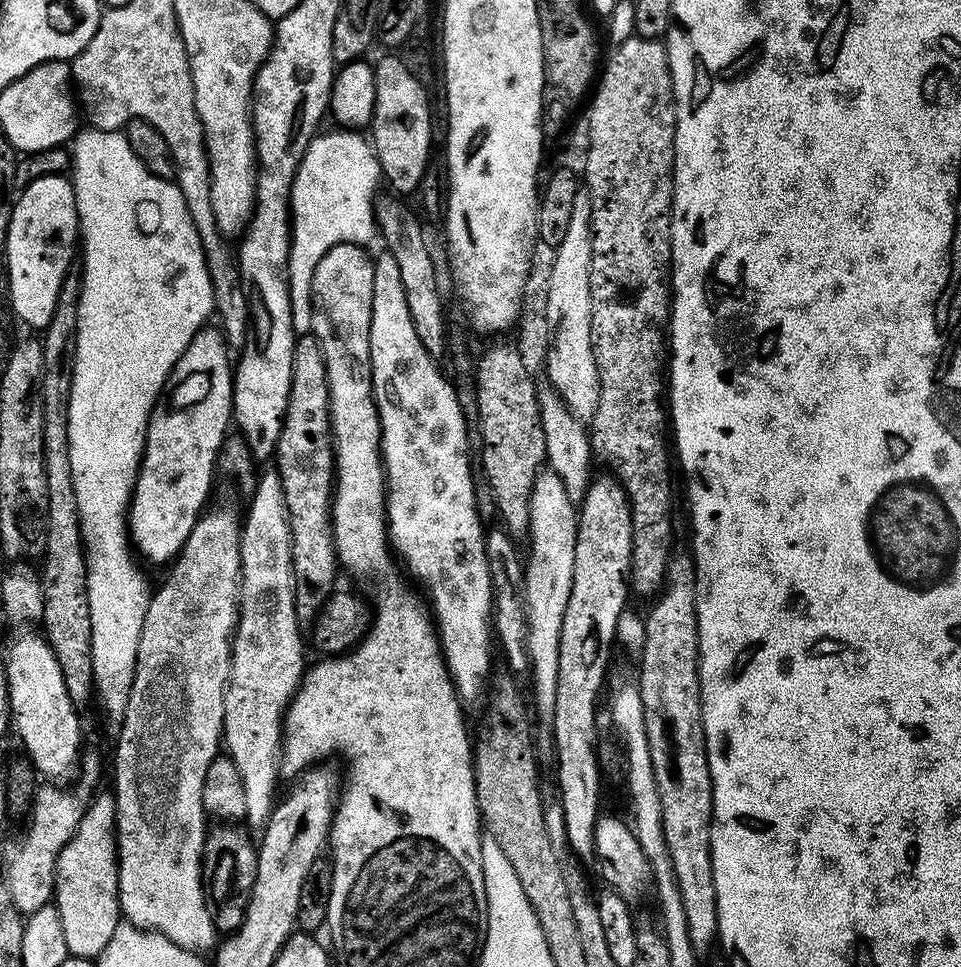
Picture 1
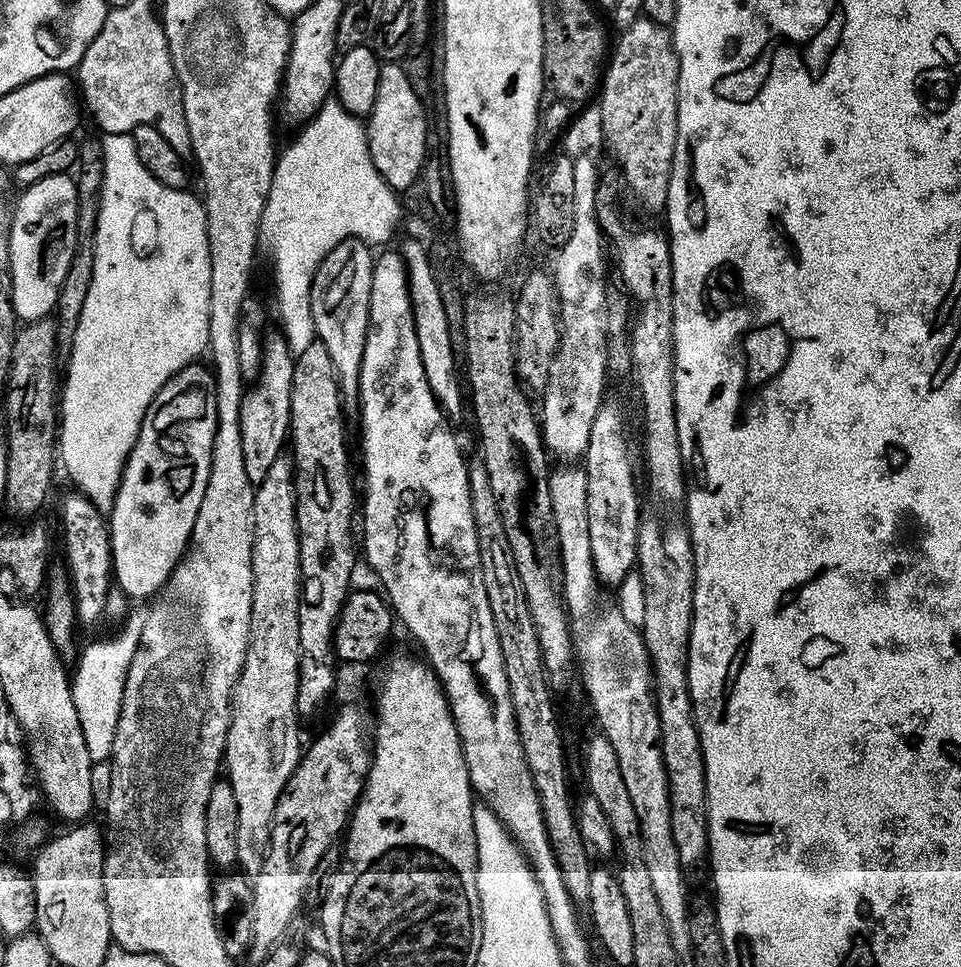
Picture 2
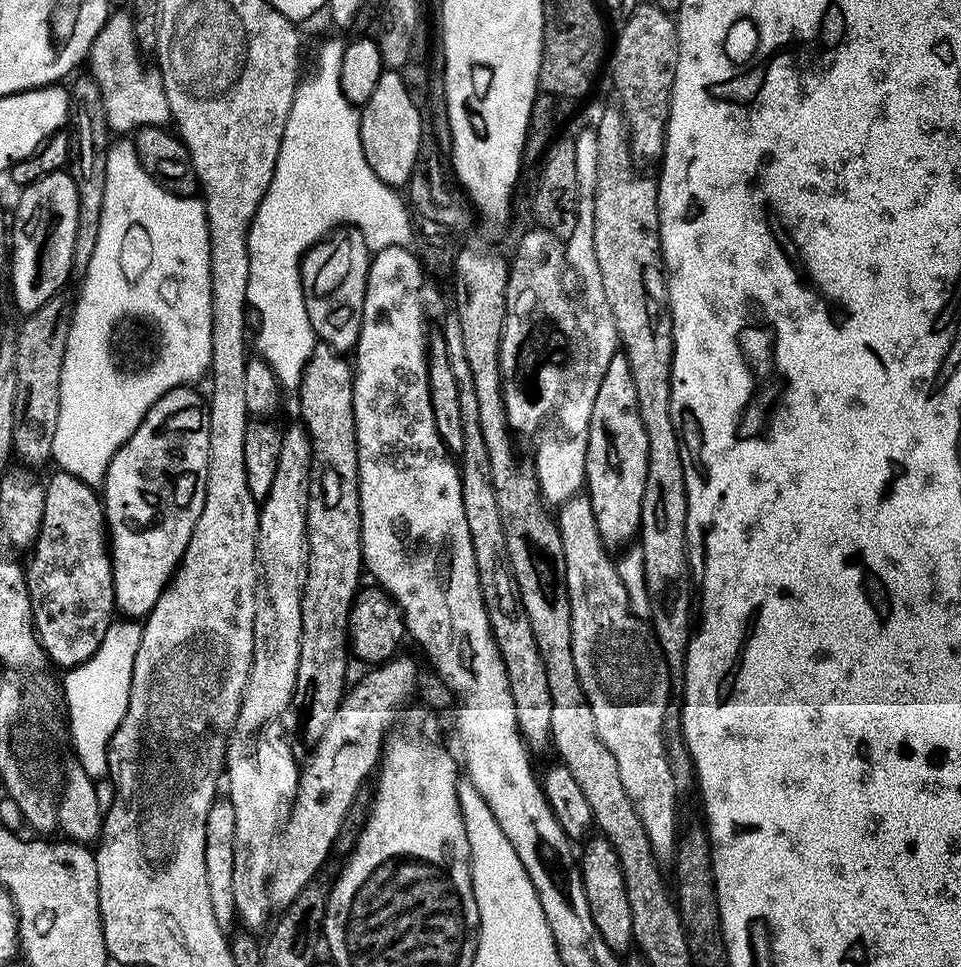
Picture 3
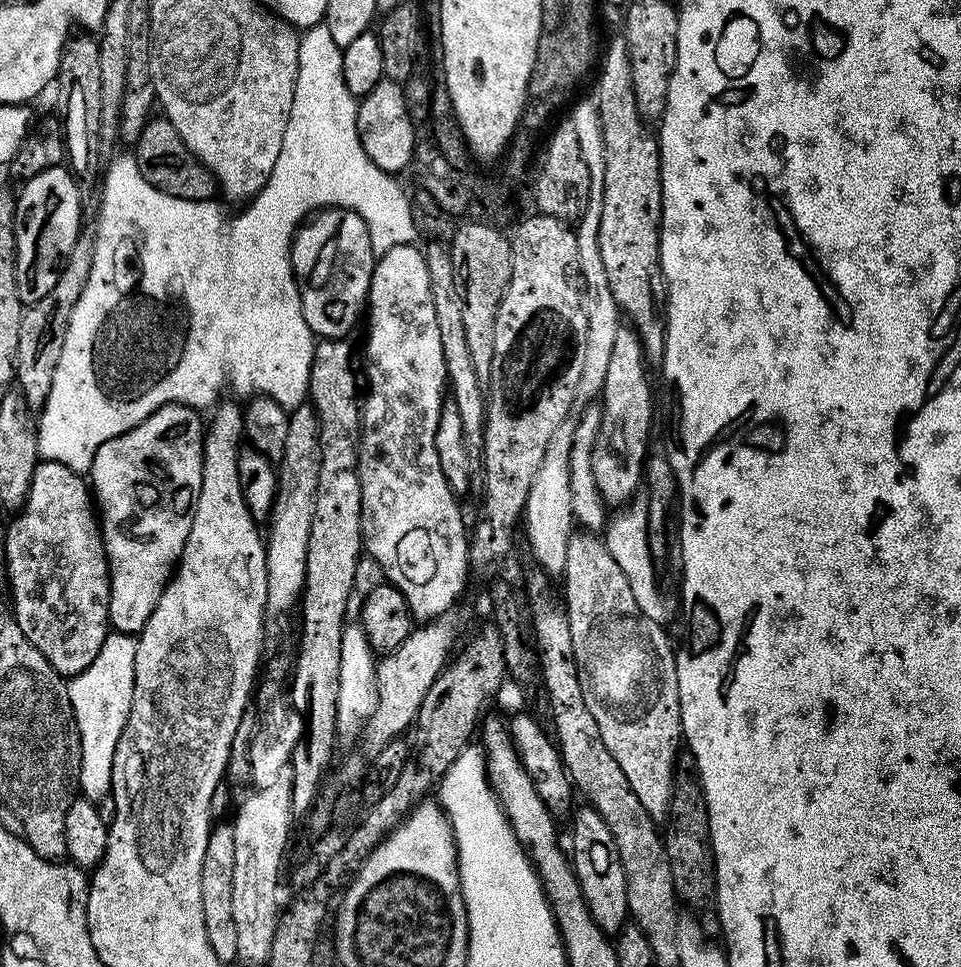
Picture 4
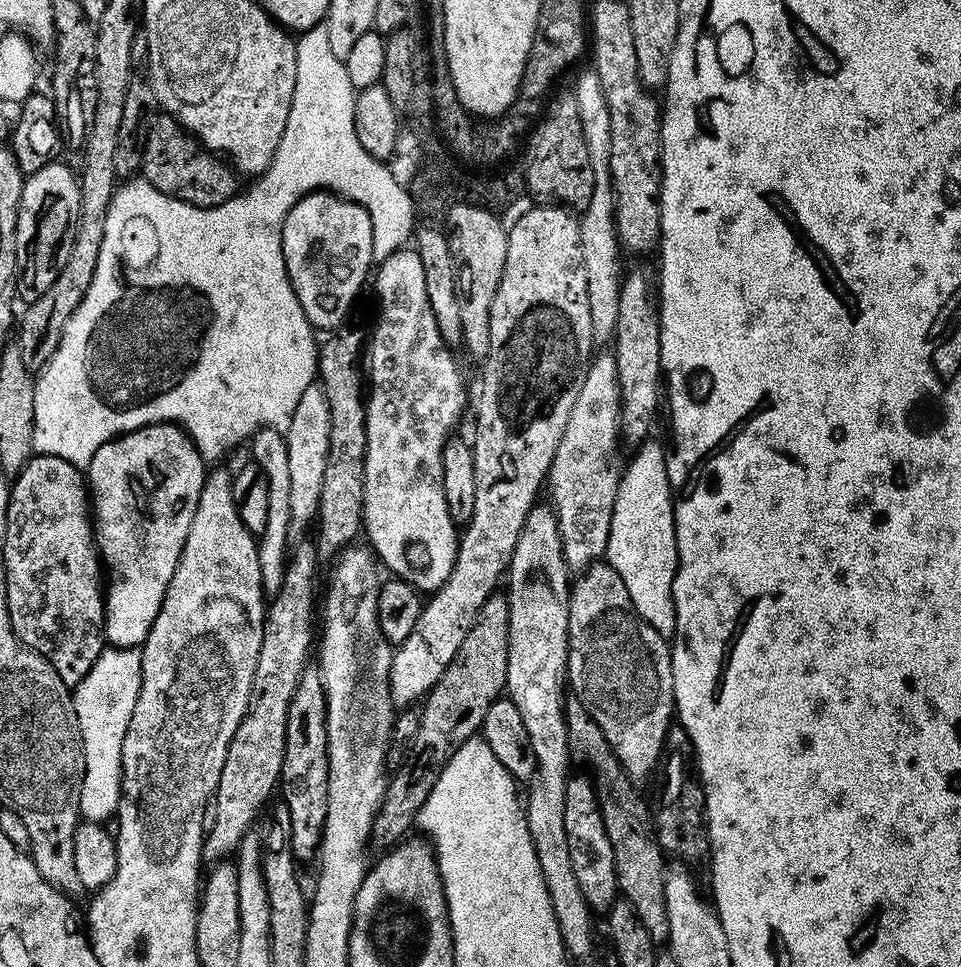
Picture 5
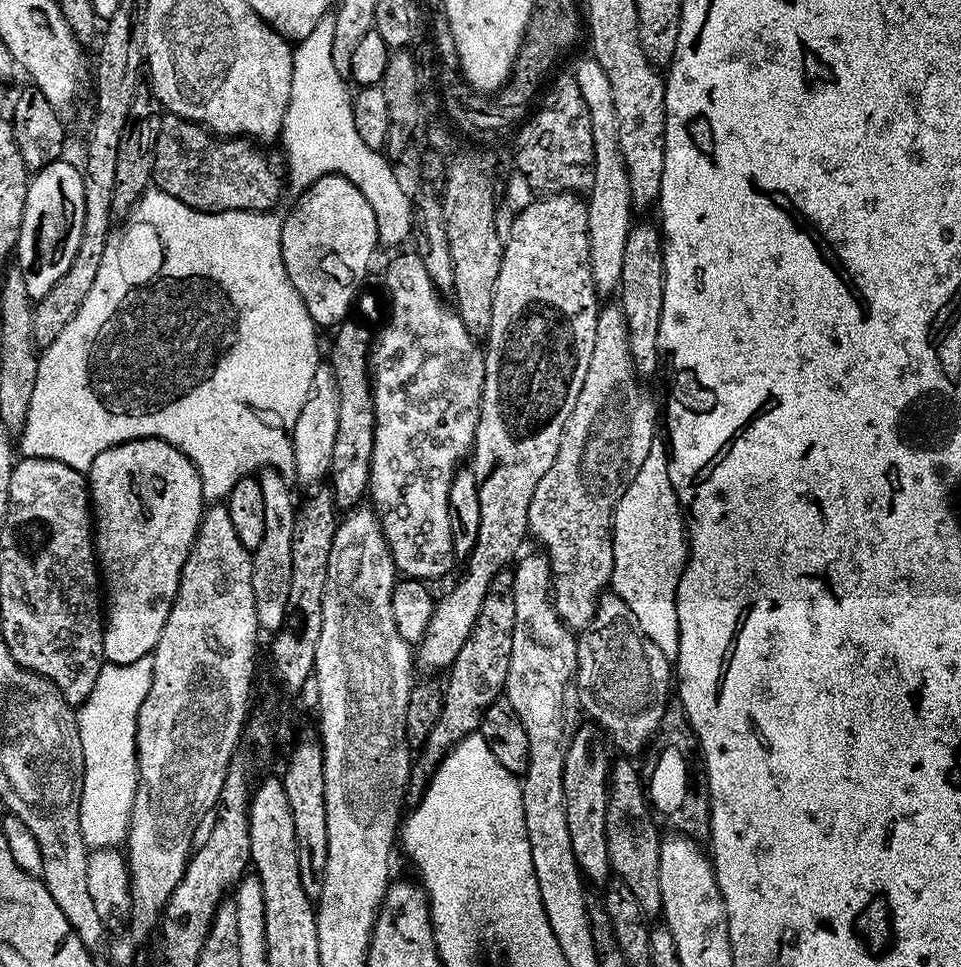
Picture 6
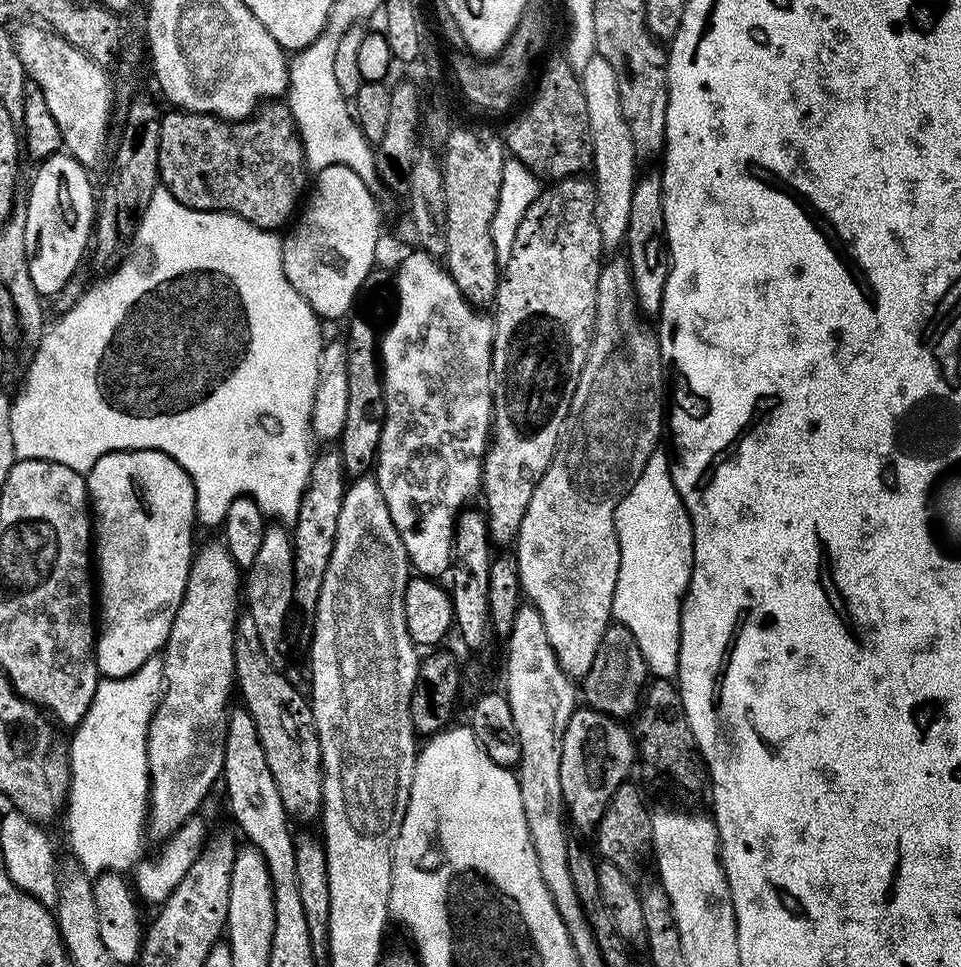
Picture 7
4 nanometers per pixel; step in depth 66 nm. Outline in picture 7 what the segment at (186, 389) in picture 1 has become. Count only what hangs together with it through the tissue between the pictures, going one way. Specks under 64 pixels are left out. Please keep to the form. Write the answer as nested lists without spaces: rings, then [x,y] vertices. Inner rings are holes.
[[[156,448],[107,452],[94,462],[86,479],[96,519],[96,670],[101,677],[117,680],[134,674],[168,642],[192,569],[192,523],[198,513],[196,487],[185,468]]]

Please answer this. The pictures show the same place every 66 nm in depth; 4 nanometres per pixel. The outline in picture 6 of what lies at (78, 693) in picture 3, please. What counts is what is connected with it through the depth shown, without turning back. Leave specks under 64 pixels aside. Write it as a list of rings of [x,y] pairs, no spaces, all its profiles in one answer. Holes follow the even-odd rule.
[[[151,655],[129,664],[105,663],[94,688],[79,705],[80,737],[84,755],[84,785],[80,795],[80,825],[89,849],[119,845],[128,835],[136,793],[136,723],[138,710],[150,694]]]

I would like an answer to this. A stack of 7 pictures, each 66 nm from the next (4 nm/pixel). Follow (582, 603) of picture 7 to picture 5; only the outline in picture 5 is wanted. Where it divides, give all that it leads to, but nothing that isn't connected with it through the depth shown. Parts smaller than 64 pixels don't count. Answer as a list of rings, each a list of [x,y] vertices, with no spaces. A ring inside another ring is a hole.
[[[597,355],[588,366],[588,373],[582,382],[582,390],[578,390],[578,402],[574,402],[574,410],[570,410],[570,418],[566,422],[566,430],[562,430],[562,438],[558,442],[558,450],[554,454],[554,462],[548,471],[546,492],[552,495],[550,507],[556,514],[560,541],[564,547],[564,563],[572,570],[583,570],[589,564],[597,563],[607,553],[610,538],[610,518],[614,514],[614,502],[618,494],[622,475],[622,460],[616,447],[622,444],[620,430],[620,383],[616,369],[615,355]]]

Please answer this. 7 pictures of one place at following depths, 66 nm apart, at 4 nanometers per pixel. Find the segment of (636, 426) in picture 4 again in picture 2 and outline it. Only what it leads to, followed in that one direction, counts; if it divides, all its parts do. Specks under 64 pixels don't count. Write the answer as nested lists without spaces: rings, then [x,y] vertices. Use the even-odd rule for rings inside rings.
[[[612,398],[605,399],[598,414],[594,414],[594,426],[590,426],[588,450],[582,457],[582,467],[586,474],[586,522],[590,522],[592,566],[601,585],[618,586],[637,567],[642,496],[636,493],[628,420],[624,417],[623,406]]]

